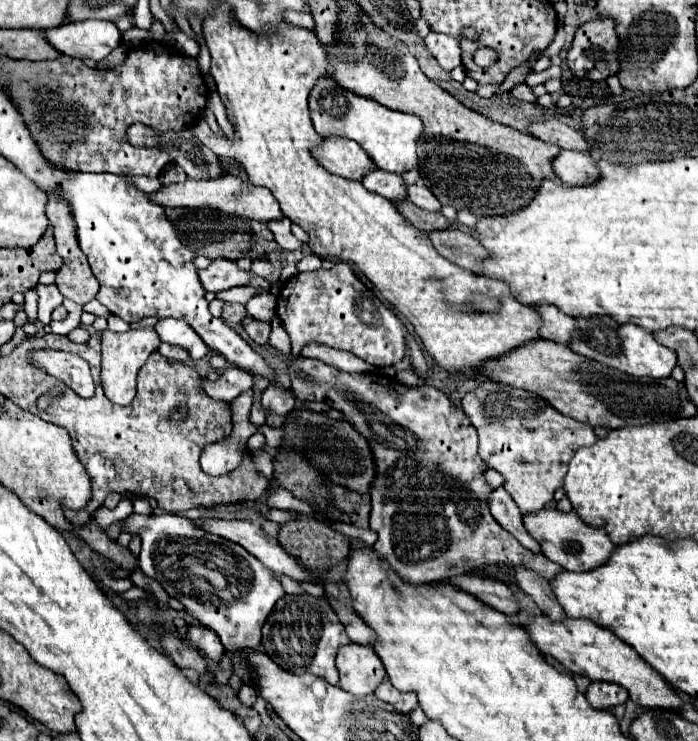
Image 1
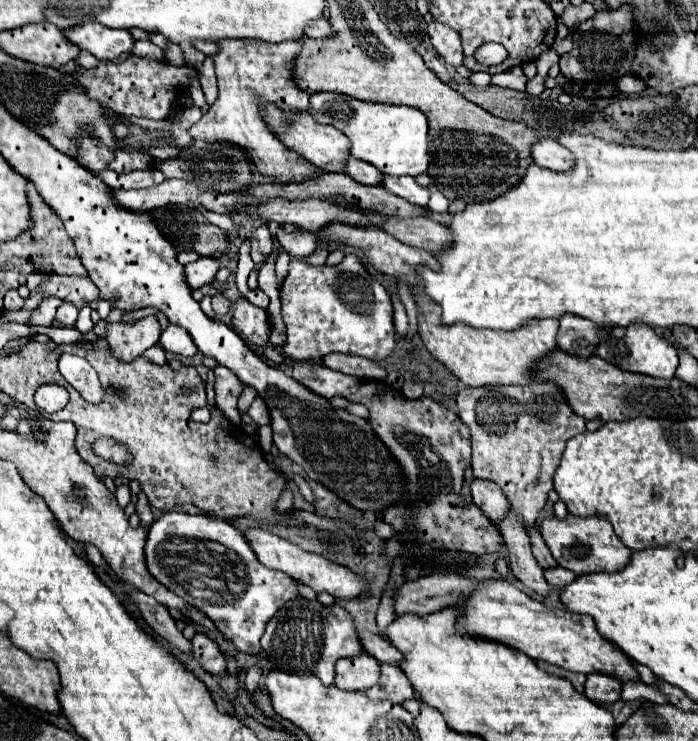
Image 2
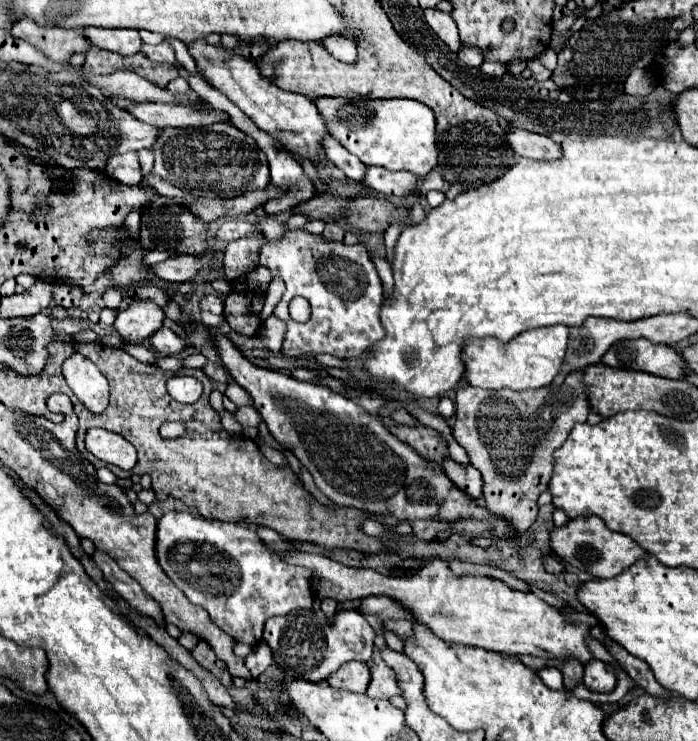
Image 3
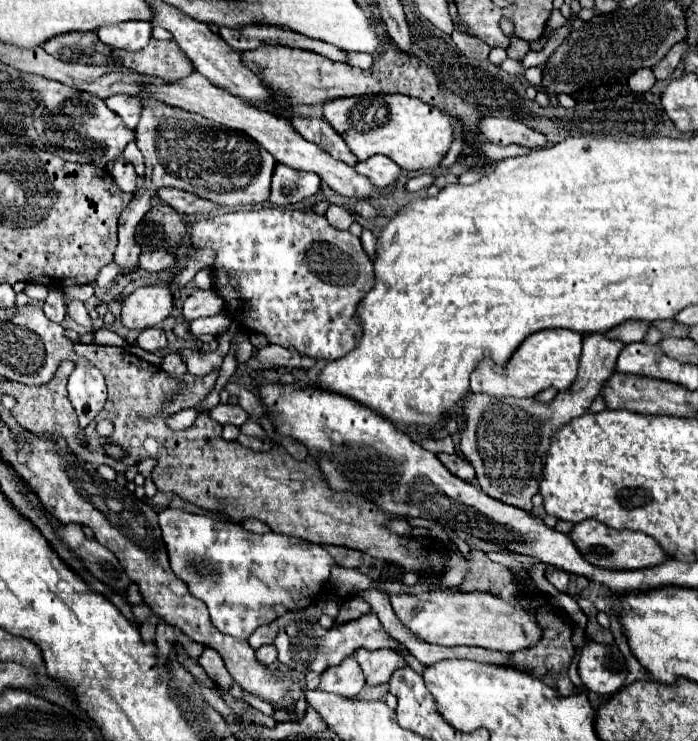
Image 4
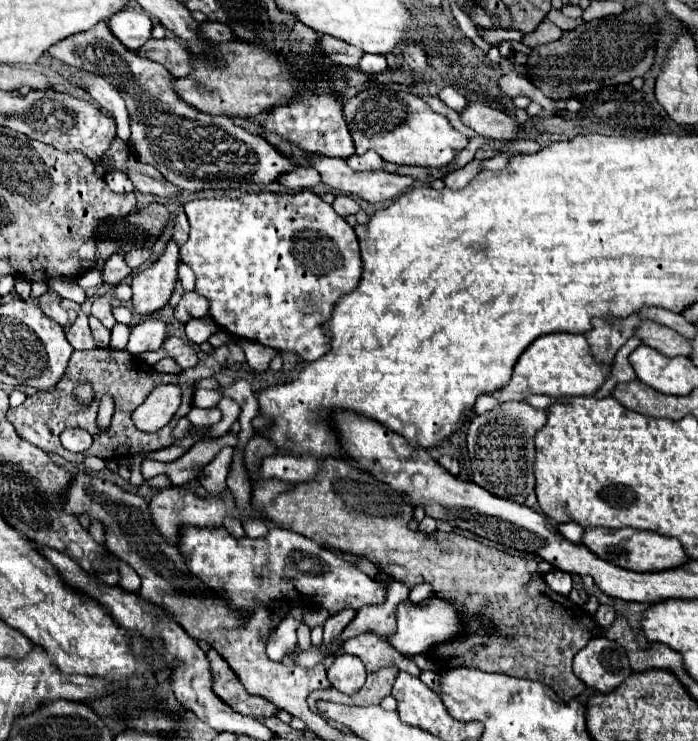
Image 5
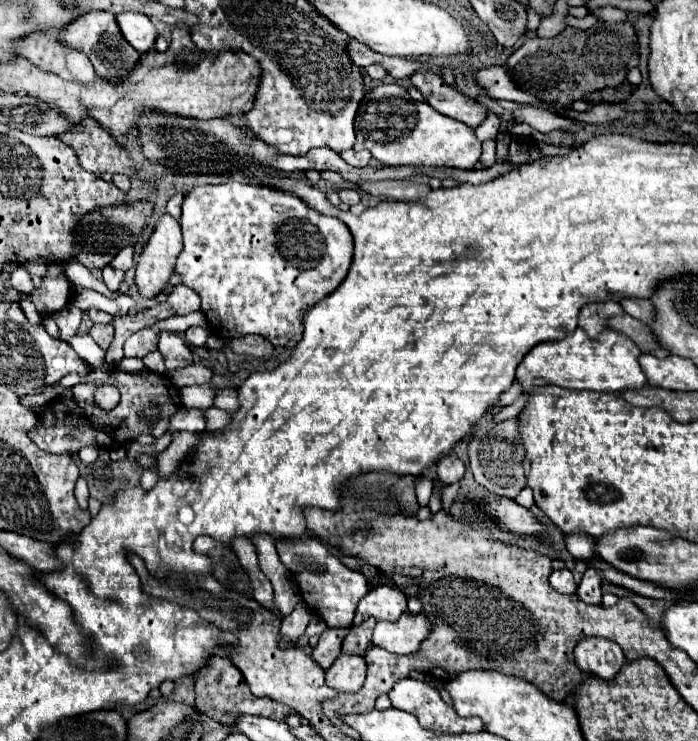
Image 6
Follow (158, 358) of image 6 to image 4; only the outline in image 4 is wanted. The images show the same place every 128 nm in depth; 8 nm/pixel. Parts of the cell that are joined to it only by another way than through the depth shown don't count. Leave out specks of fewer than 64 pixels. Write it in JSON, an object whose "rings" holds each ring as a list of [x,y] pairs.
{"rings":[[[172,352],[172,354],[168,354],[168,356],[164,356],[164,360],[162,360],[162,366],[160,366],[166,374],[170,374],[170,376],[176,376],[176,378],[180,378],[180,376],[184,376],[186,374],[186,366],[182,364],[182,358],[176,354],[176,352]]]}

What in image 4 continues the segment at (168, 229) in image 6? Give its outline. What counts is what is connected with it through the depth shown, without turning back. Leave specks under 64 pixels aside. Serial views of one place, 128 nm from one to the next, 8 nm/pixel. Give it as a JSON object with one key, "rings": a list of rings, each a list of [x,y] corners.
{"rings":[[[162,278],[156,284],[140,286],[122,302],[122,322],[126,328],[150,328],[166,320],[172,312],[170,278]]]}

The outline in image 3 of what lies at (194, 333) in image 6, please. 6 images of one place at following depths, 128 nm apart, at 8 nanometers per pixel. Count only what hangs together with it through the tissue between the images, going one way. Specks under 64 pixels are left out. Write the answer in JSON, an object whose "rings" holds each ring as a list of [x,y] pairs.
{"rings":[[[202,312],[202,326],[206,326],[206,328],[222,328],[222,324],[224,324],[224,316],[216,316],[216,314],[212,314],[212,312]]]}

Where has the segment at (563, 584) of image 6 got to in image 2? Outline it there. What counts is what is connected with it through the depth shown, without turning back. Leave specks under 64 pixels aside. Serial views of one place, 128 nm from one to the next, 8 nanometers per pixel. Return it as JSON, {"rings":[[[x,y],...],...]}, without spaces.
{"rings":[[[530,528],[530,532],[532,532],[532,534],[530,534],[530,540],[532,540],[532,552],[534,552],[536,562],[538,562],[544,570],[556,568],[558,564],[556,564],[556,560],[550,556],[550,550],[548,550],[548,546],[544,544],[540,532],[538,532],[536,528]]]}

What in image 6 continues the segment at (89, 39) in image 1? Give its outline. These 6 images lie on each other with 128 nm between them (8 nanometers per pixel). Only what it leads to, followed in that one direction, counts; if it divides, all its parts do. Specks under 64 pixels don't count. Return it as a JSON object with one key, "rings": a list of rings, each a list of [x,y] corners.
{"rings":[[[124,12],[116,16],[118,26],[124,34],[124,38],[140,52],[150,52],[154,50],[156,38],[158,38],[158,30],[152,24],[152,20],[146,14],[138,14],[138,12]]]}

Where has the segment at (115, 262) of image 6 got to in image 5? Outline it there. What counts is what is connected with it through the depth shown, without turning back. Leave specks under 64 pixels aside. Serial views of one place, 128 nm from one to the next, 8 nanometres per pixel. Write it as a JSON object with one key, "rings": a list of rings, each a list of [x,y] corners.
{"rings":[[[138,248],[138,250],[132,250],[132,252],[128,252],[124,258],[126,258],[126,264],[128,264],[130,268],[138,268],[142,262],[146,262],[146,260],[150,258],[150,252],[148,252],[148,250],[142,250],[142,248]]]}

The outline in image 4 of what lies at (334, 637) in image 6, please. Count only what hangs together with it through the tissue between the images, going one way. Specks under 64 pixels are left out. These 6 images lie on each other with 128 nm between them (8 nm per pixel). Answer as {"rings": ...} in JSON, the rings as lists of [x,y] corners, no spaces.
{"rings":[[[352,598],[352,600],[346,600],[342,606],[340,606],[340,612],[334,620],[334,624],[346,624],[348,620],[356,620],[364,614],[370,612],[370,606],[362,600],[362,598]]]}

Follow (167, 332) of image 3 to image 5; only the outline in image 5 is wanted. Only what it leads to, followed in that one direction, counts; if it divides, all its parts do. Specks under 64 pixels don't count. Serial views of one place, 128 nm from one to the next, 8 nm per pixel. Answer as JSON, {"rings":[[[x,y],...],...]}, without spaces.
{"rings":[[[146,318],[144,322],[136,324],[130,332],[130,340],[126,352],[132,356],[140,356],[142,352],[154,352],[162,346],[166,336],[166,324],[158,318]]]}

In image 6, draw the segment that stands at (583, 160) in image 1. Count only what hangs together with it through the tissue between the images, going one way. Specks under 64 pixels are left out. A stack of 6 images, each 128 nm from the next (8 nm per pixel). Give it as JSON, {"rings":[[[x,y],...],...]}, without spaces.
{"rings":[[[416,72],[414,76],[410,76],[410,80],[422,92],[424,102],[428,102],[434,110],[454,120],[460,120],[466,126],[476,128],[486,118],[486,110],[476,100],[448,86],[442,80],[442,76],[430,72]]]}

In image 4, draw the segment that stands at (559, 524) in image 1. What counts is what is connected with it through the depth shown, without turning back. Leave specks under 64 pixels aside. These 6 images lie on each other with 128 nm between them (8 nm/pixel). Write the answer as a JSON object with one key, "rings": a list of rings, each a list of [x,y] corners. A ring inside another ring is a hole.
{"rings":[[[584,520],[574,526],[574,530],[568,534],[580,554],[594,566],[608,568],[608,570],[642,570],[652,568],[656,564],[662,564],[668,560],[668,554],[656,546],[656,540],[648,534],[640,534],[634,530],[612,530],[596,520]],[[638,534],[638,536],[634,536]]]}

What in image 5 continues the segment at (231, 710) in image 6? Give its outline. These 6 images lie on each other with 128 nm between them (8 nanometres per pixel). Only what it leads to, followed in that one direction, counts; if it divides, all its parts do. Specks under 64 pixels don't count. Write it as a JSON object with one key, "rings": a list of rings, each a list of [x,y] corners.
{"rings":[[[210,648],[206,656],[210,660],[210,670],[212,670],[212,692],[220,696],[222,702],[226,702],[236,712],[252,718],[268,718],[278,714],[278,708],[270,700],[252,696],[244,690],[238,676],[232,672],[232,668],[216,650]]]}

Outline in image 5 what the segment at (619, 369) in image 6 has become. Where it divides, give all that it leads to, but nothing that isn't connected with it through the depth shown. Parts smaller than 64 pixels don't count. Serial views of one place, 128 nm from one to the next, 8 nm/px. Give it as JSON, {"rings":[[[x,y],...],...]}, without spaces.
{"rings":[[[546,334],[534,340],[518,358],[514,366],[514,374],[508,386],[494,392],[500,402],[510,400],[524,400],[530,394],[546,394],[552,398],[560,396],[592,396],[596,394],[602,384],[610,378],[612,364],[598,362],[590,356],[590,346],[584,334]]]}

